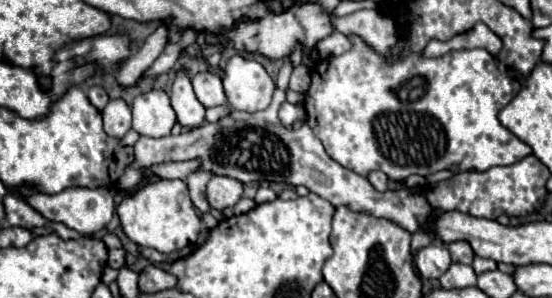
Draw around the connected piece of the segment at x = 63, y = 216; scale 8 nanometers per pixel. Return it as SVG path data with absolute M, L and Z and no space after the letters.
M27 187L19 189L23 195L27 195L27 201L33 209L37 209L43 217L47 217L49 221L59 221L65 223L67 227L79 231L81 235L93 235L97 231L101 231L113 217L115 211L115 203L113 203L113 189L107 187L99 187L99 189L83 189L83 187L73 187L67 191L61 191L59 195L43 195L37 191L31 191Z

